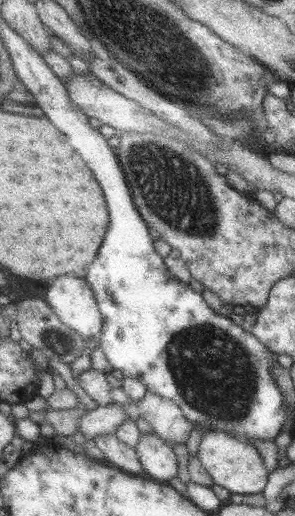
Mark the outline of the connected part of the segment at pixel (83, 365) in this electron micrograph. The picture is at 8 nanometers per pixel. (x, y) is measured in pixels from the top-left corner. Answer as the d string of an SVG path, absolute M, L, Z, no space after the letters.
M60 275L60 277L54 279L54 283L50 283L50 287L46 288L44 301L54 311L56 317L86 343L84 344L84 350L82 350L82 356L78 356L78 358L69 364L71 375L76 380L80 372L90 368L90 353L99 344L102 333L102 315L98 311L98 305L96 305L94 295L92 295L86 279L82 277L78 279L74 275Z

